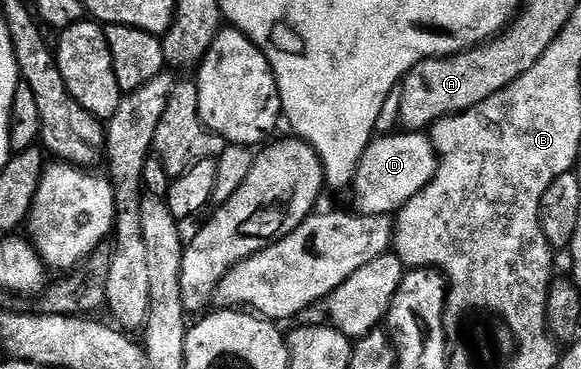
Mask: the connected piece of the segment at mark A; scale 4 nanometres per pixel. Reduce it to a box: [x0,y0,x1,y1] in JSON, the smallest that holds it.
[396,19,565,133]

